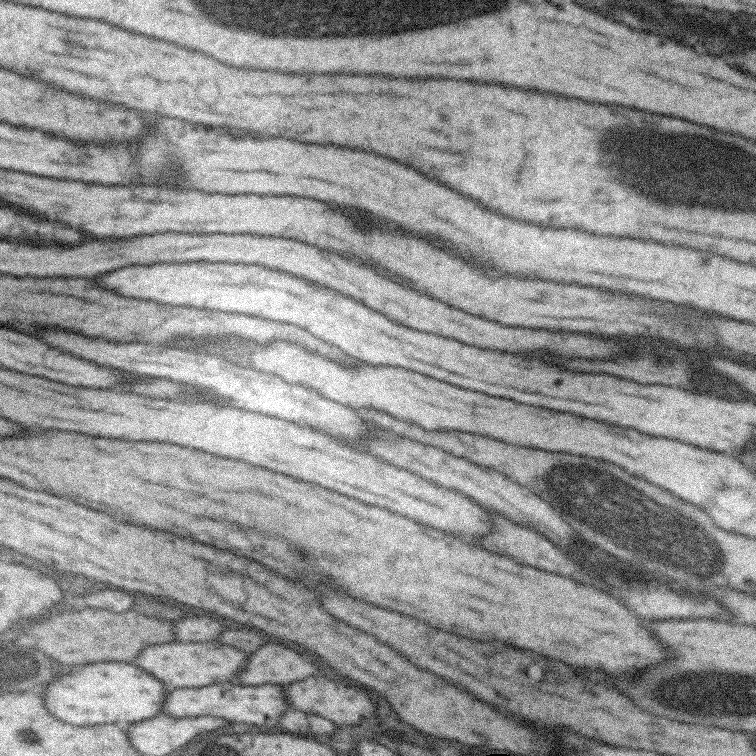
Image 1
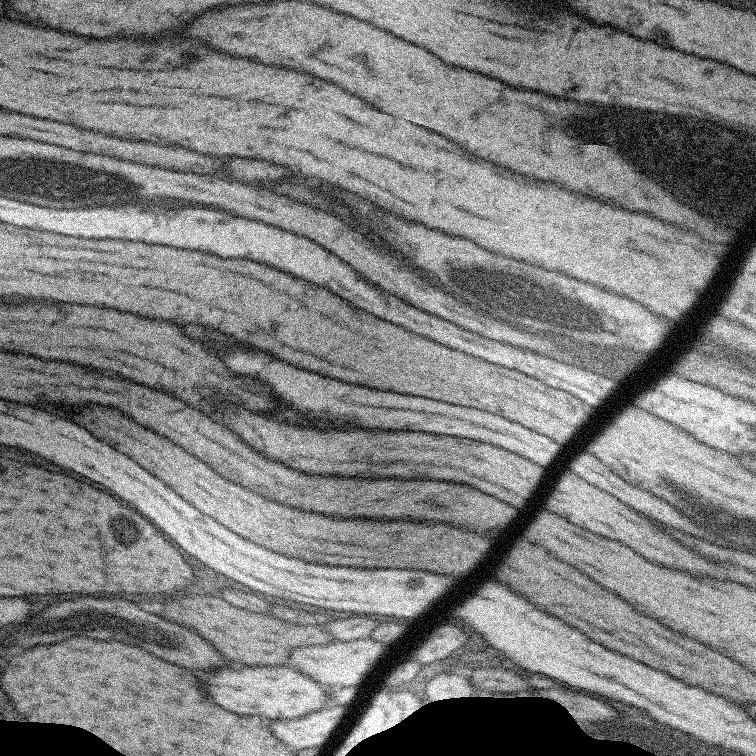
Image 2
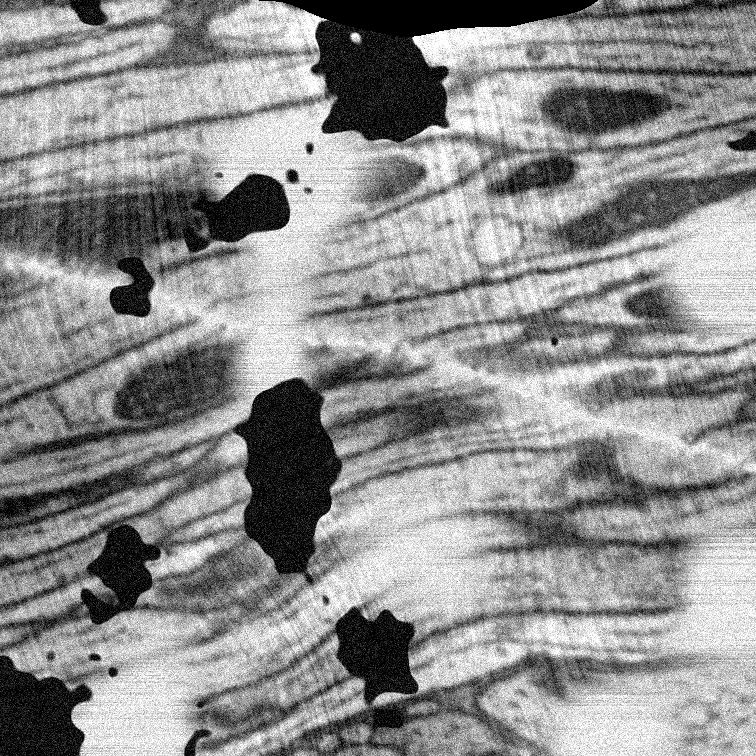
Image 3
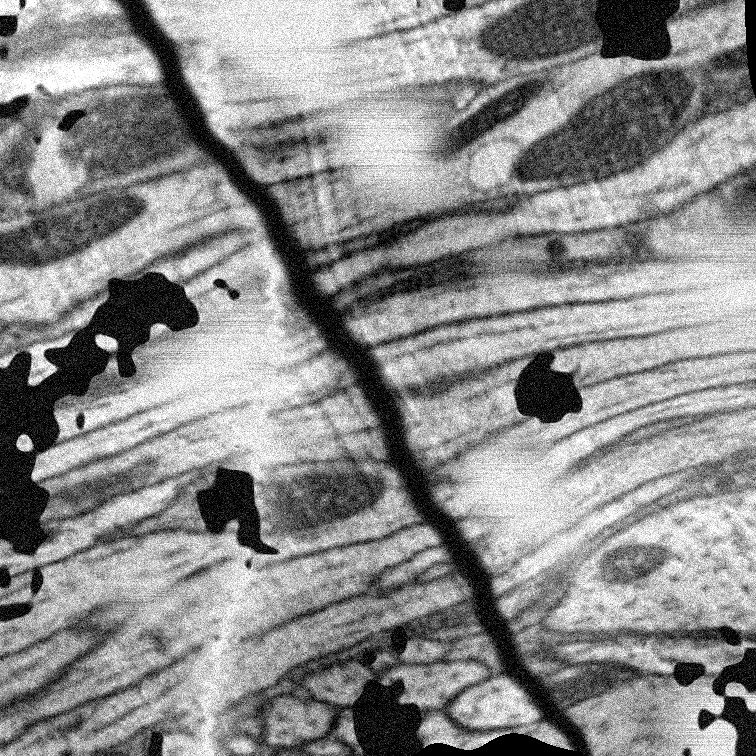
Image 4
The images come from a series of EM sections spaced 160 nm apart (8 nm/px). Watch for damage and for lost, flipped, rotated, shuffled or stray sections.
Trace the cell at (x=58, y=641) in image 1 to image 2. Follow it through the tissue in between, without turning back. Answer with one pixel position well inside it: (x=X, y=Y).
(x=233, y=632)

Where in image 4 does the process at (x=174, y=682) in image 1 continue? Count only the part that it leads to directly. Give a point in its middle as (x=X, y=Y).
(x=432, y=686)

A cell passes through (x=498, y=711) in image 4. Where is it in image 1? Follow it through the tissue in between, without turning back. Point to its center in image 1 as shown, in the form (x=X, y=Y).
(x=108, y=692)

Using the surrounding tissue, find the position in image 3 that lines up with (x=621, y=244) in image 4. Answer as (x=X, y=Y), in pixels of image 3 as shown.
(x=611, y=307)

